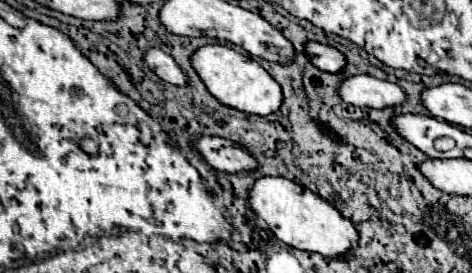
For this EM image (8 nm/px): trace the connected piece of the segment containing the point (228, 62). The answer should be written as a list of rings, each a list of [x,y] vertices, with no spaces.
[[[212,44],[212,46],[202,46],[190,56],[190,64],[208,88],[208,92],[224,106],[236,108],[246,114],[258,114],[258,116],[268,116],[276,112],[282,104],[282,90],[278,82],[250,56],[240,54],[228,46],[222,44]]]

